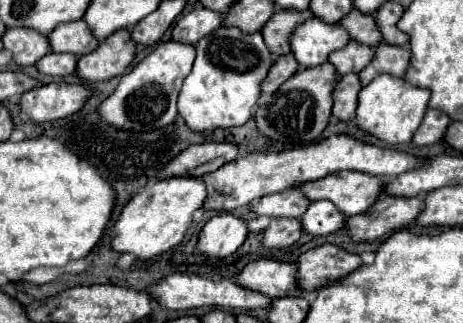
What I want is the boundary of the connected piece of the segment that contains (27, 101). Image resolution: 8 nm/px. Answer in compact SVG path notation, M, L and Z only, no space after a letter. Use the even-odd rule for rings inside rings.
M47 83L21 95L19 107L35 123L55 121L73 115L85 103L91 93L83 85Z

